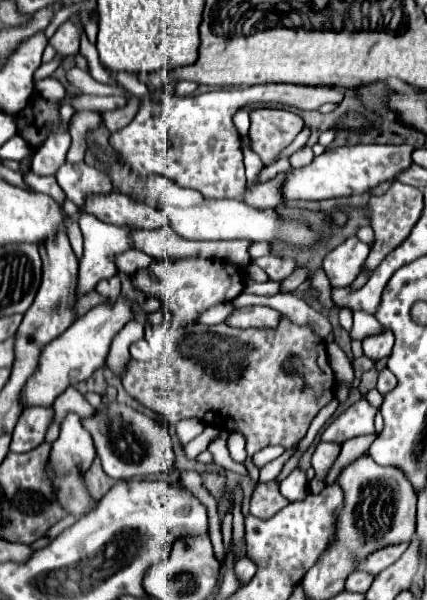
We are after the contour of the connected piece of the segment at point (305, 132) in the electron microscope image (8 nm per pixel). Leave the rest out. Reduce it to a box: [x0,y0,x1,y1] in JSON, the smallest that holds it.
[277,127,310,160]

